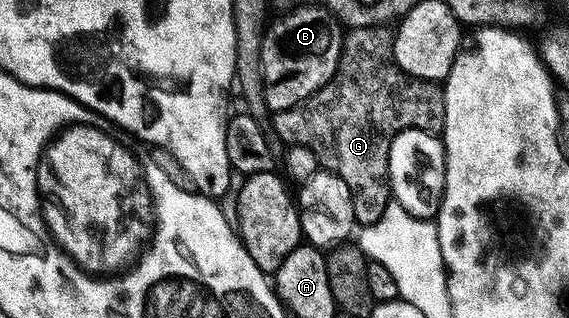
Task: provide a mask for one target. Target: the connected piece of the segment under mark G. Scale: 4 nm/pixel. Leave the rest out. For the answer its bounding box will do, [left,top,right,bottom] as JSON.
[271,26,443,227]

